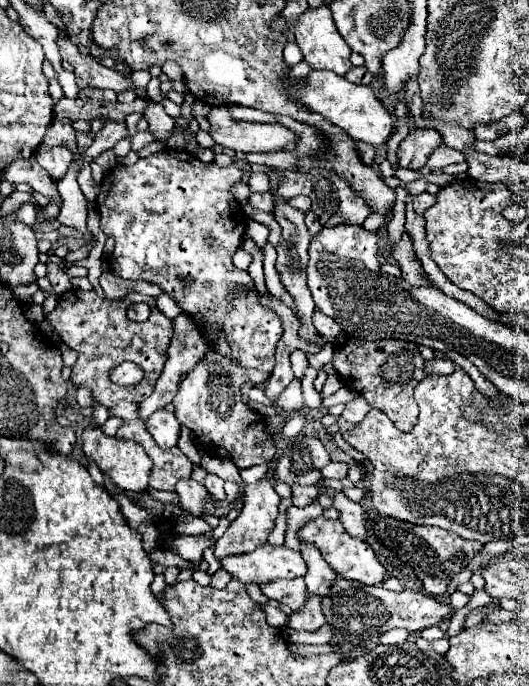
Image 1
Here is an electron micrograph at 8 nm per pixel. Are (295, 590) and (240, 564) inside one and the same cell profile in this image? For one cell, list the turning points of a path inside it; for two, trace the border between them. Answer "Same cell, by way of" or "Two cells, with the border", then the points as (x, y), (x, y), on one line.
Two cells, with the border (260, 586), (264, 584), (273, 584), (275, 581), (278, 580), (289, 580), (299, 577), (304, 578)

